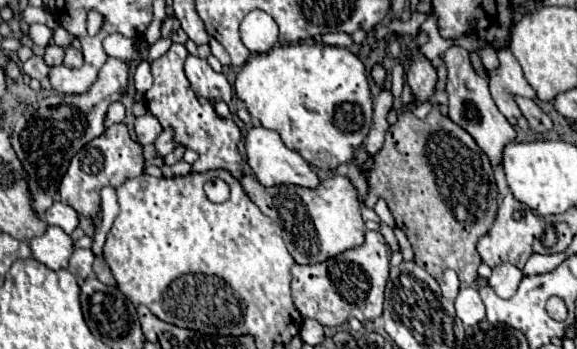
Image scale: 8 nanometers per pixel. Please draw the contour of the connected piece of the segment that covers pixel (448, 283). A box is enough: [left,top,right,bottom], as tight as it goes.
[439,269,459,299]

